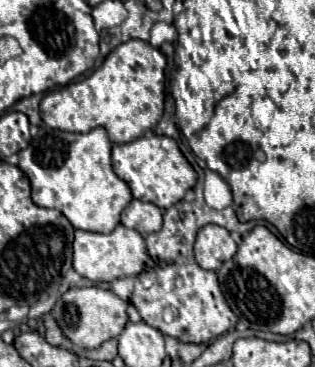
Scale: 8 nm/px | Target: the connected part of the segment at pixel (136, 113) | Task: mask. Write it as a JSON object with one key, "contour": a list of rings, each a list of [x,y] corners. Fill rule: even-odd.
{"contour":[[[129,40],[119,44],[115,50],[109,52],[101,68],[97,68],[91,76],[79,82],[71,82],[59,90],[53,90],[43,96],[41,100],[41,118],[49,128],[65,130],[65,132],[89,132],[97,126],[105,128],[111,142],[125,144],[147,130],[155,128],[159,122],[159,114],[163,114],[163,98],[165,98],[165,58],[155,48],[143,40]]]}

